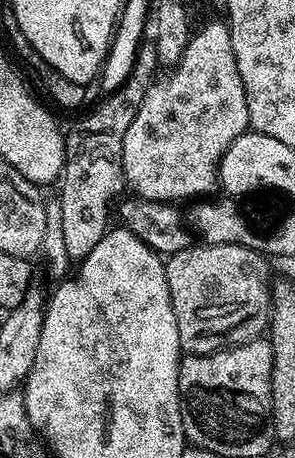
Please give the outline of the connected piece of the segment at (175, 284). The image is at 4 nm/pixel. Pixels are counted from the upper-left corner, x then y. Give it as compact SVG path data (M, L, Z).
M241 243L189 245L167 256L164 272L170 289L170 305L174 309L174 325L178 325L181 352L209 355L221 350L229 341L247 341L265 334L272 313L272 293L268 283L269 260L264 255L243 247Z

